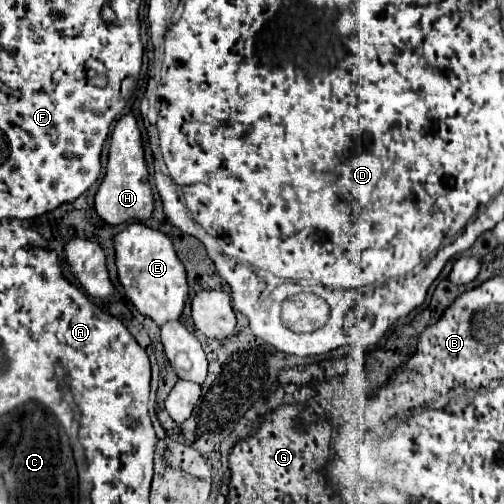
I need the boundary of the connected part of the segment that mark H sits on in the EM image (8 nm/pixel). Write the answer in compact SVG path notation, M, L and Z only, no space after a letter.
M134 114L122 116L114 126L114 132L108 144L108 166L94 198L94 210L106 224L112 224L112 226L128 224L130 220L144 222L152 218L154 194L148 182L148 168L144 160L142 138L140 138L140 130Z

